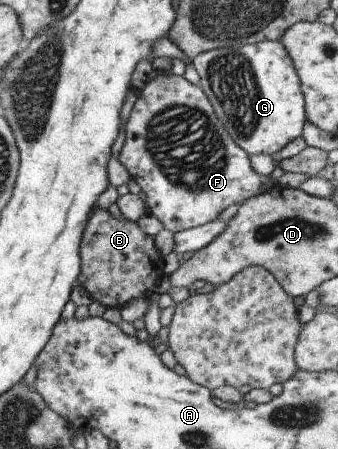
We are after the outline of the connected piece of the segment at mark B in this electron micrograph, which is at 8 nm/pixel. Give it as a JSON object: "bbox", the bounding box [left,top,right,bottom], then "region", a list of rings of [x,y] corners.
{"bbox":[79,208,163,308],"region":[[[104,208],[94,209],[83,225],[79,243],[80,287],[92,301],[121,308],[130,299],[147,298],[154,292],[162,271],[163,258],[153,242],[153,236],[144,233],[136,222],[116,219]]]}

